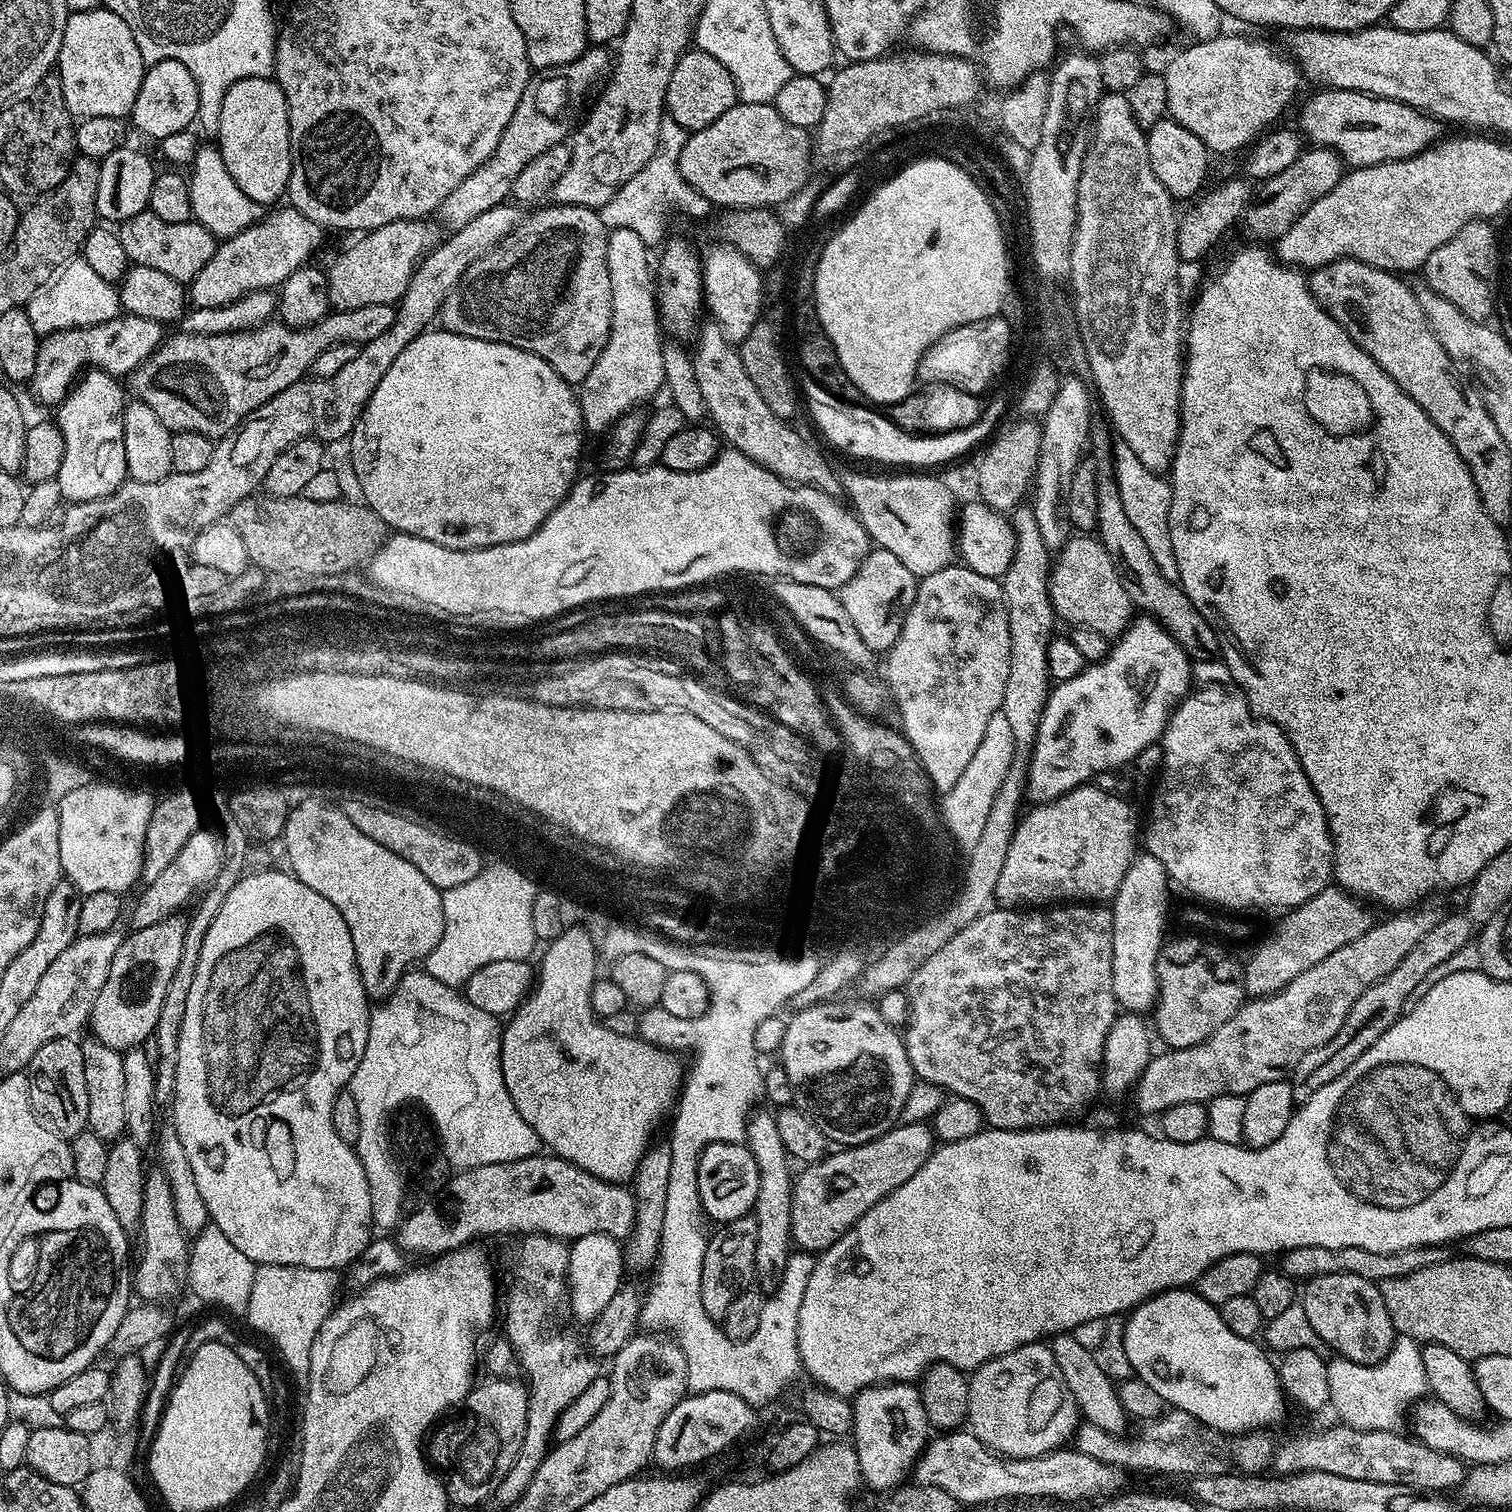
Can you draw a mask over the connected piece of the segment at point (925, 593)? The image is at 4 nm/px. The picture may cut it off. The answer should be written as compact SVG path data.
M949 566L923 577L916 585L914 602L886 659L887 691L900 707L903 736L920 760L933 789L940 794L954 790L958 778L962 778L962 770L974 758L974 750L978 750L990 718L1003 706L1010 669L1010 629L1001 581L963 566Z

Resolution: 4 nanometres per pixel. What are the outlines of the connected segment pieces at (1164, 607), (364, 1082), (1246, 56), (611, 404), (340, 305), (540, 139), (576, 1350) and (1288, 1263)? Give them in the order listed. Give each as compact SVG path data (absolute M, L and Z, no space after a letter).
M1098 426L1091 429L1090 435L1090 456L1091 459L1096 462L1097 472L1097 498L1098 498L1098 524L1097 535L1103 542L1104 548L1116 561L1117 567L1120 570L1123 586L1126 588L1126 594L1129 594L1130 600L1135 609L1146 611L1147 615L1150 615L1153 619L1159 621L1161 625L1171 634L1172 637L1184 648L1189 657L1193 661L1198 660L1213 660L1220 653L1220 643L1217 640L1216 631L1213 627L1206 622L1205 616L1197 610L1192 602L1189 600L1189 596L1186 595L1183 588L1173 580L1168 580L1162 570L1159 569L1158 564L1154 558L1151 557L1150 550L1147 549L1146 542L1142 539L1142 534L1138 533L1134 524L1130 518L1126 515L1126 510L1122 507L1122 500L1118 494L1118 482L1116 481L1116 475L1112 469L1112 445L1114 443L1113 437L1110 435L1107 427L1098 428Z
M423 970L405 972L383 1003L371 1009L366 1050L362 1062L358 1062L358 1070L354 1070L350 1090L358 1106L360 1123L358 1142L354 1147L362 1162L362 1170L366 1170L366 1182L370 1182L370 1210L377 1229L395 1229L402 1219L400 1203L406 1200L406 1180L396 1177L396 1168L392 1160L388 1160L388 1152L384 1152L384 1111L392 1108L396 1100L404 1100L404 1096L416 1096L432 1108L440 1136L444 1136L444 1148L448 1148L448 1156L456 1160L461 1170L514 1162L541 1151L538 1134L534 1134L522 1114L518 1114L506 1090L500 1061L501 1035L502 1024L497 1017L486 1014L486 1010L478 1010L478 1006L465 1000L457 989L438 982L438 978Z
M1217 34L1210 40L1189 43L1189 48L1182 49L1169 62L1168 69L1162 72L1166 82L1168 116L1186 126L1190 134L1198 134L1198 138L1202 138L1212 154L1236 152L1244 147L1247 149L1257 137L1273 127L1271 124L1287 110L1288 103L1295 98L1296 91L1302 85L1302 73L1295 59L1287 55L1279 56L1270 45L1260 40L1251 40L1248 36L1224 35Z
M613 228L608 233L608 241L606 242L606 270L610 272L610 306L612 307L612 317L610 318L610 334L606 346L602 350L602 354L598 354L598 362L594 362L594 366L590 366L590 374L586 374L586 378L578 386L578 399L580 402L580 413L584 419L584 427L589 433L600 432L607 433L614 421L619 416L627 416L639 406L643 400L648 400L656 391L665 387L664 371L662 370L662 321L658 311L658 292L654 287L654 264L648 261L649 245L642 242L642 238L638 238L638 234L634 234L634 230L622 230L621 228Z
M428 218L395 220L353 239L356 241L333 262L332 268L327 269L329 305L336 310L375 304L395 305L406 294L406 286L410 286L420 261L438 243L437 225L432 222Z
M589 46L577 60L566 66L542 68L529 75L526 90L522 90L522 98L502 134L502 142L498 142L498 150L494 150L494 154L490 154L490 158L486 158L486 162L482 162L482 166L478 166L478 170L474 170L474 174L470 174L470 178L462 178L462 183L455 190L450 190L447 198L440 203L438 217L440 216L441 225L444 223L448 230L459 230L466 226L466 222L474 222L474 218L478 218L478 214L486 214L486 210L494 210L494 206L505 203L512 195L514 178L518 178L518 173L525 168L526 162L538 158L538 154L542 154L542 150L550 150L550 146L565 143L569 139L574 128L572 111L575 110L576 103L587 94L588 87L600 75L603 77L609 71L610 52L608 56L608 50L604 46Z
M524 1234L512 1248L512 1253L508 1256L508 1285L502 1288L502 1320L504 1316L504 1332L513 1353L518 1361L519 1367L524 1367L524 1372L528 1375L526 1387L528 1390L528 1413L526 1414L526 1434L522 1438L522 1446L518 1450L518 1458L514 1458L514 1466L510 1466L510 1474L502 1478L498 1486L494 1500L501 1506L507 1506L518 1502L520 1496L530 1486L530 1478L542 1466L546 1454L550 1450L550 1445L554 1440L556 1422L562 1410L574 1402L594 1382L596 1376L601 1375L602 1368L599 1368L597 1357L590 1354L585 1341L580 1340L572 1332L548 1332L548 1323L552 1320L552 1315L556 1312L556 1307L562 1305L566 1300L566 1281L568 1279L568 1252L569 1245L555 1236L543 1236L541 1234Z
M1302 1246L1301 1248L1291 1248L1289 1252L1283 1253L1279 1257L1278 1268L1279 1271L1286 1273L1297 1282L1312 1280L1316 1276L1324 1274L1358 1274L1361 1278L1379 1282L1386 1278L1402 1278L1406 1274L1414 1274L1414 1270L1434 1266L1445 1259L1445 1249L1440 1246L1394 1250L1393 1252L1362 1250L1358 1246L1346 1246L1345 1248Z

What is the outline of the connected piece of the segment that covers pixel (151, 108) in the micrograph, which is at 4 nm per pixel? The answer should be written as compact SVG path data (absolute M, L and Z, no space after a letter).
M177 60L147 65L138 98L134 98L130 124L142 135L153 136L153 141L158 142L169 134L189 131L197 120L198 86L194 82L194 74L190 74L190 70L186 70L186 66Z

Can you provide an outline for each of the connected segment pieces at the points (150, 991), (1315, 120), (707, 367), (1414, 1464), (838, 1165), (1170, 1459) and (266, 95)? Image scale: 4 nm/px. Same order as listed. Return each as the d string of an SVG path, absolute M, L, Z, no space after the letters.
M177 914L166 918L162 922L154 922L145 928L137 928L129 931L129 936L125 935L121 939L118 950L114 954L114 958L110 962L110 972L106 974L106 984L102 986L102 990L98 990L98 998L92 1007L92 1015L90 1017L91 1035L95 1039L101 1040L108 1048L118 1048L127 1050L130 1048L138 1048L143 1045L144 1041L149 1039L156 1031L156 1023L158 1022L158 1014L162 1010L162 998L166 995L166 986L170 983L170 978L174 978L174 970L178 970L178 962L182 962L182 942L186 942L186 930L188 929L187 919L183 915Z
M1325 87L1316 92L1300 112L1299 131L1309 141L1312 139L1313 145L1334 150L1349 169L1405 160L1425 152L1445 135L1441 121L1414 106L1341 88Z
M715 322L706 324L699 329L695 337L696 349L692 348L690 355L694 378L698 378L698 386L702 390L704 410L707 419L713 420L711 423L715 431L731 447L746 454L746 458L758 462L788 483L807 484L839 497L842 480L839 475L836 477L836 472L828 465L827 458L806 437L799 436L791 428L793 425L789 421L776 416L774 410L766 406L762 394L758 394L758 386L750 382L750 374L746 374L746 366L742 366L739 351L725 338Z
M1335 1427L1326 1429L1324 1433L1296 1436L1284 1445L1281 1443L1274 1457L1275 1471L1280 1474L1306 1471L1342 1474L1342 1478L1358 1478L1362 1482L1390 1482L1433 1494L1447 1493L1447 1488L1459 1489L1464 1483L1466 1464L1459 1456L1428 1448L1415 1438L1400 1436L1399 1431Z
M897 1123L886 1134L865 1144L841 1147L836 1153L807 1165L792 1185L792 1234L797 1249L819 1254L831 1246L844 1232L849 1232L882 1198L886 1198L902 1182L910 1182L914 1174L932 1156L938 1141L927 1123Z
M1172 1408L1165 1411L1163 1415L1155 1420L1147 1421L1141 1428L1144 1429L1137 1436L1128 1436L1129 1434L1117 1434L1100 1430L1098 1426L1084 1422L1077 1427L1074 1447L1077 1452L1089 1455L1090 1458L1098 1458L1098 1462L1113 1464L1125 1470L1137 1468L1140 1472L1161 1472L1164 1476L1191 1478L1193 1476L1209 1476L1210 1474L1226 1474L1233 1467L1229 1437L1225 1433L1206 1426L1198 1418L1194 1418L1182 1410Z
M242 78L226 90L222 98L218 147L230 178L238 182L238 190L261 206L268 206L288 191L292 169L288 107L275 79Z

